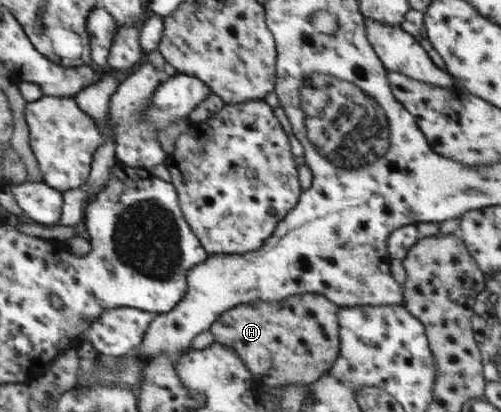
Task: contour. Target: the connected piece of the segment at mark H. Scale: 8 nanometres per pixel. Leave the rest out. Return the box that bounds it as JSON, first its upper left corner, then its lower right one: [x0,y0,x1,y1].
[212,293,341,389]

